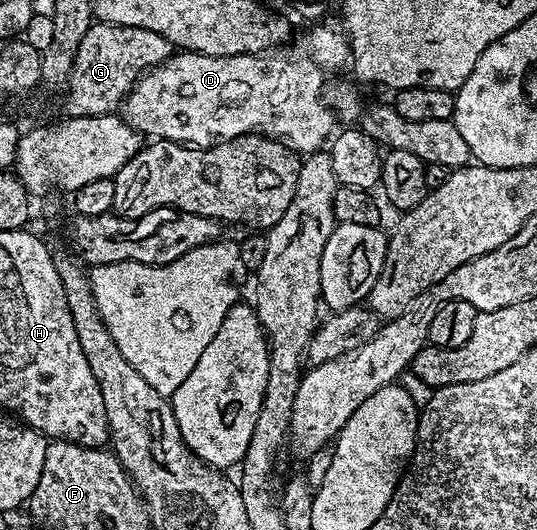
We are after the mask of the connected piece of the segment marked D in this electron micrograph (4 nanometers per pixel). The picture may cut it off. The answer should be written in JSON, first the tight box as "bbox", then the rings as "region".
{"bbox":[121,23,349,154],"region":[[[338,23],[335,24],[315,24],[304,36],[296,35],[286,46],[270,52],[206,56],[203,52],[176,51],[164,64],[144,72],[132,86],[121,105],[123,121],[144,137],[171,140],[184,146],[210,146],[221,140],[243,136],[246,132],[257,132],[280,140],[300,154],[320,151],[336,131],[337,117],[325,99],[323,68],[319,64],[332,64],[339,68],[349,60],[347,33]]]}

